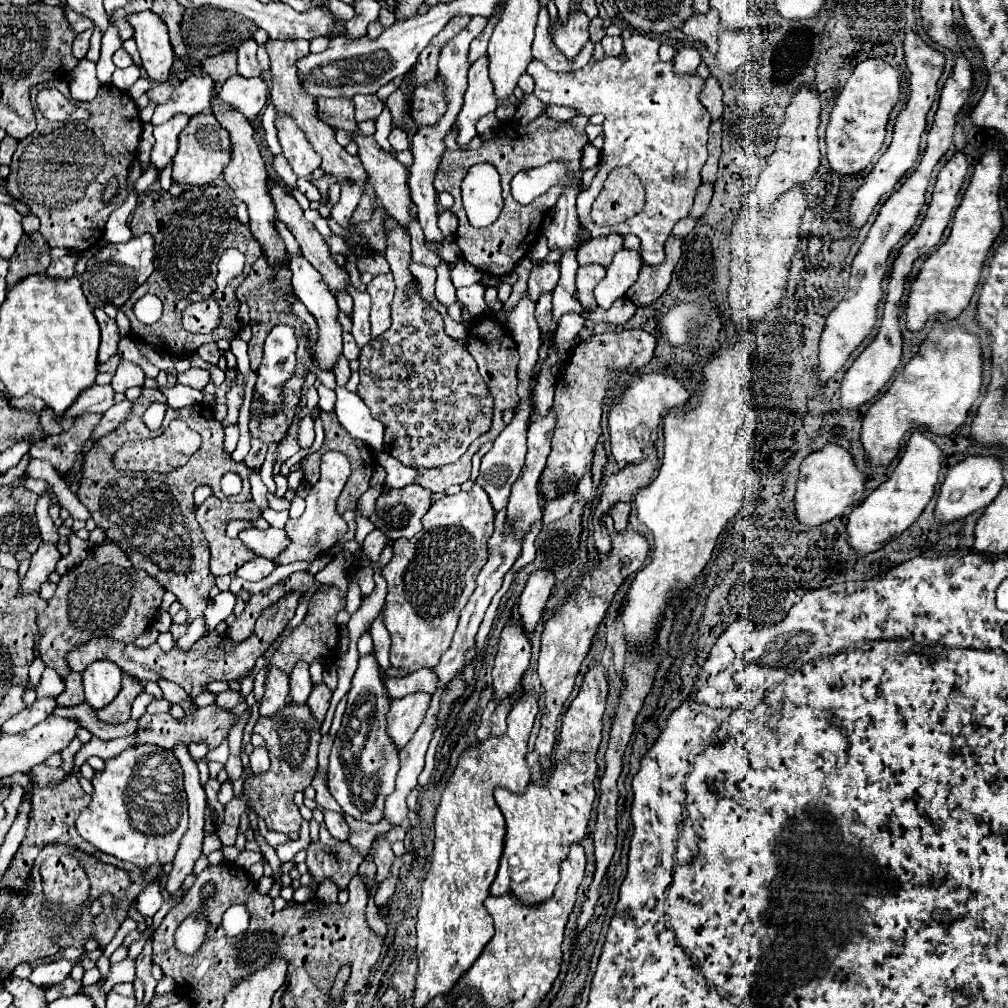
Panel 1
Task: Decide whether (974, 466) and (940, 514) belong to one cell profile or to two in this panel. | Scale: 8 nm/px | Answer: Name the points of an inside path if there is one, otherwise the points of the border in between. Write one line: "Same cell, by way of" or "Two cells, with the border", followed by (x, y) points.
Same cell, by way of (942, 497)

